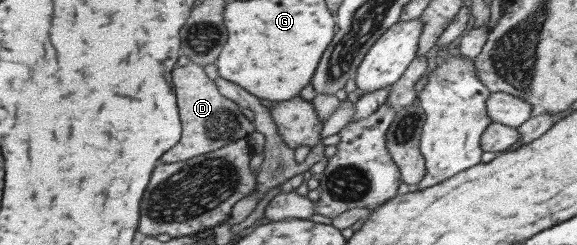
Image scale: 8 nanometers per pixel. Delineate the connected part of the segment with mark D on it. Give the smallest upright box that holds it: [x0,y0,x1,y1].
[161,62,254,164]

